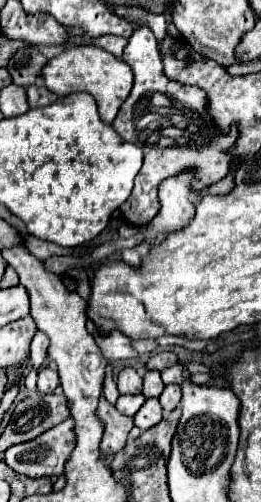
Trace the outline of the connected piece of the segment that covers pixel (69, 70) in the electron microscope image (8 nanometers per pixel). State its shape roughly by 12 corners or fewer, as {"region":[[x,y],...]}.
{"region":[[67,45],[43,67],[59,97],[91,93],[113,123],[131,67],[97,45]]}

